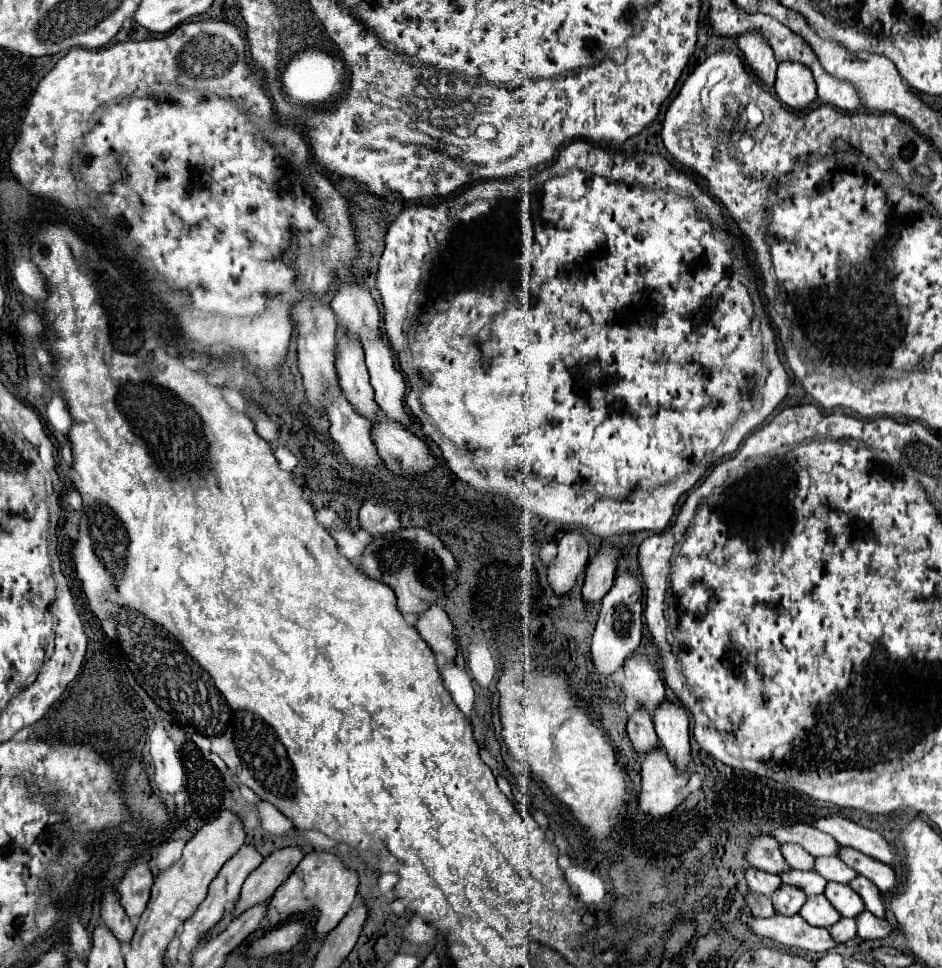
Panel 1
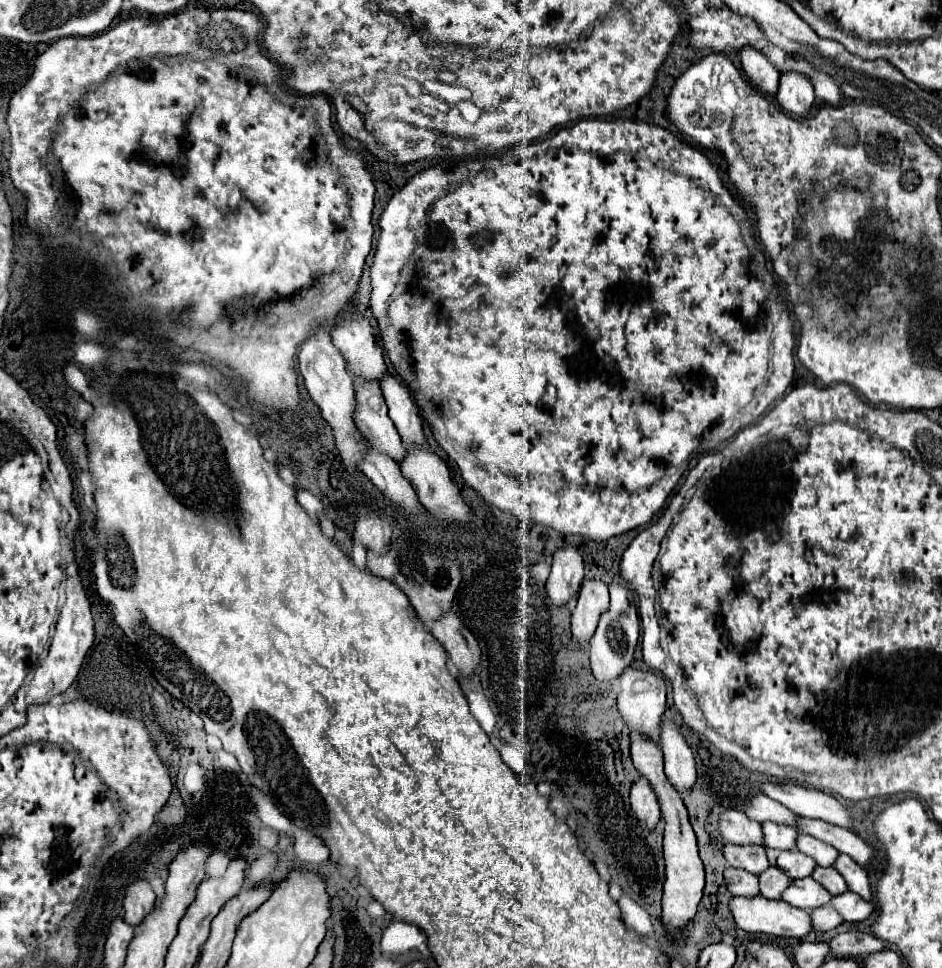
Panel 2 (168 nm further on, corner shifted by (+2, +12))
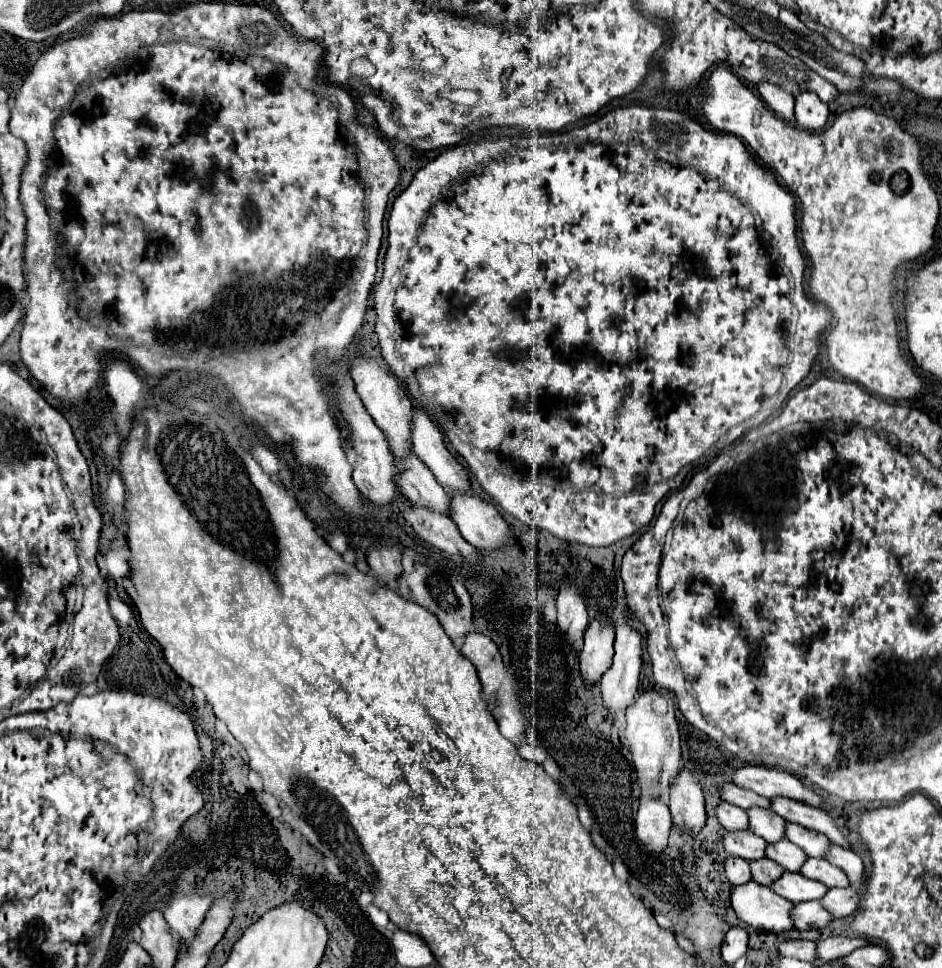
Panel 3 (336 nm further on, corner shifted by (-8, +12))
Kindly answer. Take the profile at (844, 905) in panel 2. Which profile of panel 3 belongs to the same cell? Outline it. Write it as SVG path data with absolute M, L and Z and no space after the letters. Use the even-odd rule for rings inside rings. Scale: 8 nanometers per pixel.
M847 886L847 888L829 888L827 894L821 898L821 904L835 916L835 918L845 918L859 908L859 894Z

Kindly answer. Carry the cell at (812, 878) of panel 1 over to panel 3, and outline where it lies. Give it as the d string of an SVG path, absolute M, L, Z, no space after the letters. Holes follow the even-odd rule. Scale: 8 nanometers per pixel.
M783 838L775 844L767 844L765 856L775 860L789 872L799 872L799 868L803 866L803 860L807 860L807 854L799 846L791 844L787 838Z

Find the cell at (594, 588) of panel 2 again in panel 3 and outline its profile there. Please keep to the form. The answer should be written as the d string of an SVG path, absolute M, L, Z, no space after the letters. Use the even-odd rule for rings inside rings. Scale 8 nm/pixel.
M593 620L585 632L585 646L579 656L579 670L583 682L597 684L601 676L609 670L613 658L613 640L615 628L611 624L603 624Z

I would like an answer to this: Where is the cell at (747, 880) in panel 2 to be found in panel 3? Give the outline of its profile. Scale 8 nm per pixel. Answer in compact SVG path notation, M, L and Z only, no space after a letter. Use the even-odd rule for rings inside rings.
M727 856L725 858L725 874L727 874L727 880L731 884L745 884L747 880L751 880L751 870L749 870L749 864L741 858L735 858L735 856Z

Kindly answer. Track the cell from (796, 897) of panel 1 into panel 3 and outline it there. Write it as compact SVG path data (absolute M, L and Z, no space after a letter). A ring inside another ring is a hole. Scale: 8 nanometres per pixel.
M761 858L761 860L749 860L749 868L751 868L751 876L755 882L769 886L771 880L777 880L783 872L783 868L779 868L779 864L775 864L769 858Z

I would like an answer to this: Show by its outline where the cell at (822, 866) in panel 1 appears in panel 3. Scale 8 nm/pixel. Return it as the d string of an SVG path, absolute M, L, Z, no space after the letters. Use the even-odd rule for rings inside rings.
M793 822L785 824L785 838L797 844L801 850L805 850L807 856L813 856L813 858L821 858L823 852L827 852L827 848L831 846L827 836Z

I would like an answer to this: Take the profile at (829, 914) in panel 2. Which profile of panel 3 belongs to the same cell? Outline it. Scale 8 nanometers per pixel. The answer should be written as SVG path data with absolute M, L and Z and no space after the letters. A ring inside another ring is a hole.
M813 900L813 902L793 904L791 920L793 920L793 928L797 930L807 930L807 928L819 930L827 926L833 920L833 916L819 904L819 900Z

